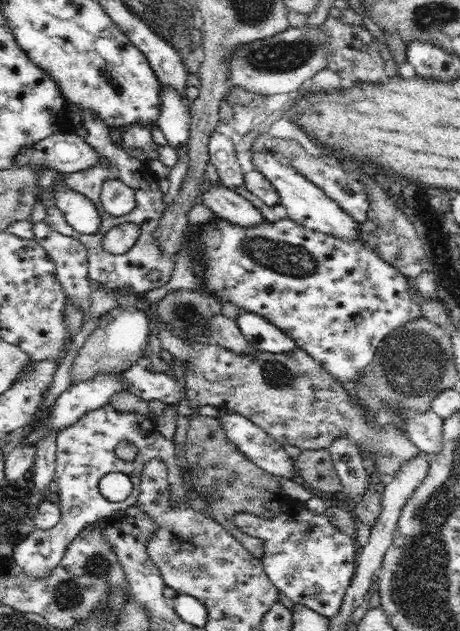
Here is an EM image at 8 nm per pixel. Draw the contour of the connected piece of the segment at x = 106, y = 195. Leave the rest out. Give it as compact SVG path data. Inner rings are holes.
M106 179L100 193L103 209L114 218L126 216L137 205L135 192L118 179Z

